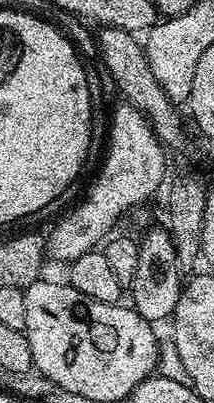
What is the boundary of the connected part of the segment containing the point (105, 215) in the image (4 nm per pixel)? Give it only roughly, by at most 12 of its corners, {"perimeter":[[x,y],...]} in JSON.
{"perimeter":[[126,101],[87,196],[46,236],[69,265],[159,186],[167,159]]}

